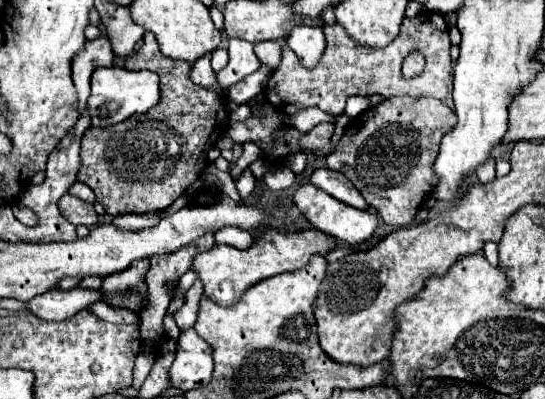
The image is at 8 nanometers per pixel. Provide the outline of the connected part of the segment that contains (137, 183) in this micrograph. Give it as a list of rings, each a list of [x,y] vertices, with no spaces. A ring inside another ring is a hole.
[[[146,32],[138,50],[126,56],[126,70],[152,70],[160,76],[160,104],[150,108],[150,112],[138,114],[122,124],[110,128],[90,128],[82,138],[82,166],[78,170],[78,182],[84,182],[96,194],[96,200],[104,206],[110,216],[124,214],[154,214],[166,210],[196,178],[200,178],[208,166],[208,150],[226,134],[228,128],[228,106],[224,102],[224,94],[194,84],[188,78],[192,70],[192,62],[180,62],[166,58],[152,32]]]

